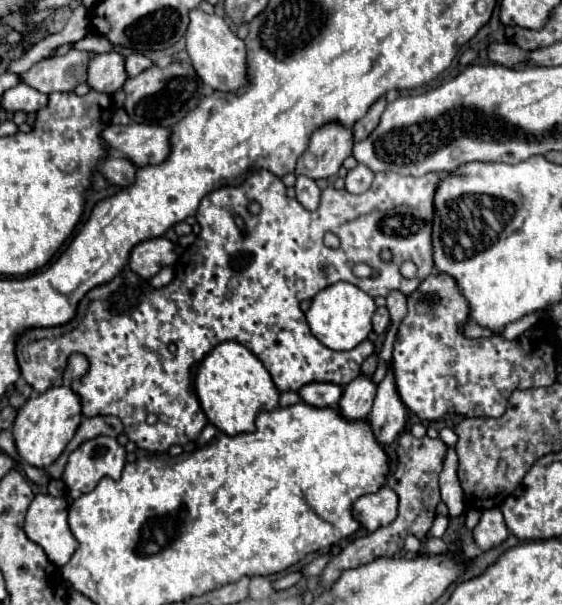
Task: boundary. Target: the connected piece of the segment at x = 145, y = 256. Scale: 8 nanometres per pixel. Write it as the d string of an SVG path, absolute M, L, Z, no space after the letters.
M158 236L136 244L132 248L128 264L138 276L150 280L160 268L174 266L174 262L176 262L174 244L166 236Z

